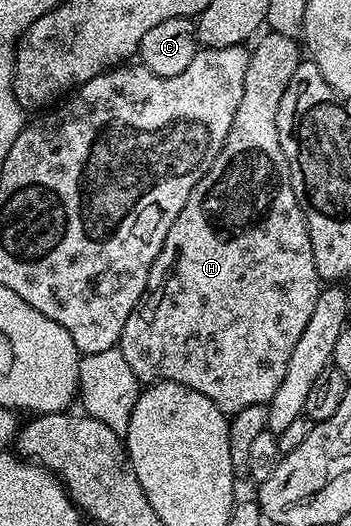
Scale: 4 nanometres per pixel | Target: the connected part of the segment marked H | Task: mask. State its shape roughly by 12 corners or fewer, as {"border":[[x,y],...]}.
{"border":[[299,42],[250,49],[228,139],[116,348],[267,406],[320,292],[280,151]]}

